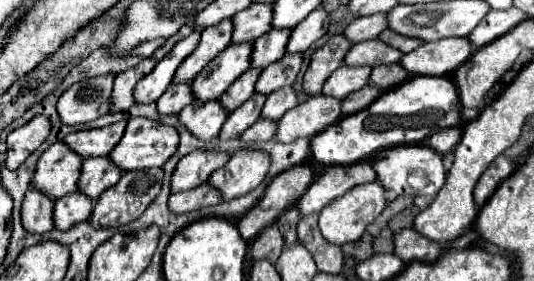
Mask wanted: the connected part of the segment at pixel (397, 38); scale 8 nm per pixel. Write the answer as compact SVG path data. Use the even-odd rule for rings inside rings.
M384 30L380 36L378 36L382 42L386 42L386 44L390 44L390 46L394 46L394 48L398 48L398 50L402 50L404 54L406 52L412 52L412 50L416 50L420 44L424 44L422 40L418 40L418 38L410 38L410 36L402 36L402 34L398 34L398 32L394 32L394 30Z

